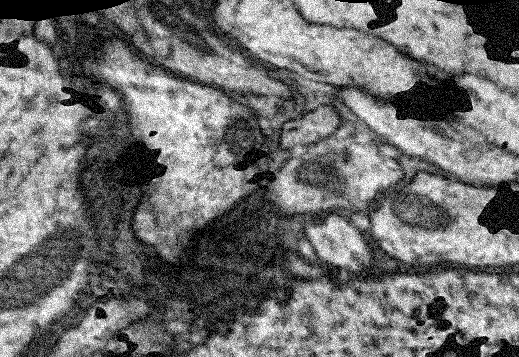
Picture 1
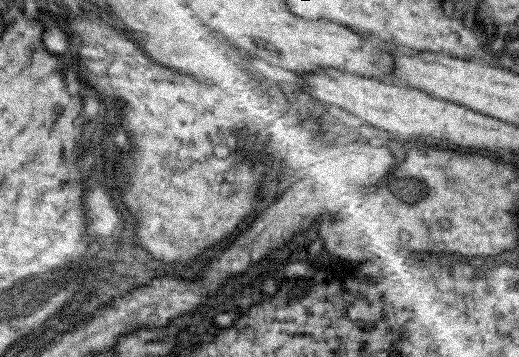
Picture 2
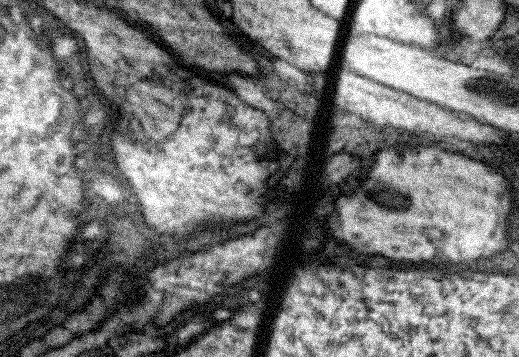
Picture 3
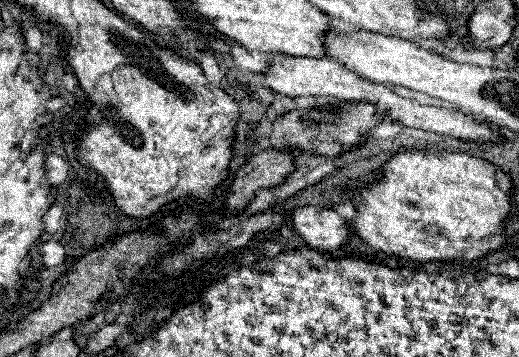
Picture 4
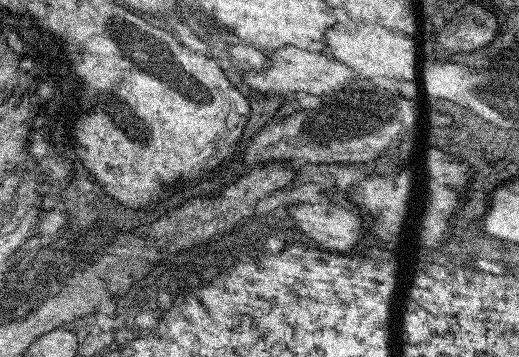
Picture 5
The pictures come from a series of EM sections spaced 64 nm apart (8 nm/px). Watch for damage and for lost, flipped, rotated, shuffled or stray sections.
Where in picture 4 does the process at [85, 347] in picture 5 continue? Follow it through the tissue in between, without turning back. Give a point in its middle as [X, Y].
[104, 340]

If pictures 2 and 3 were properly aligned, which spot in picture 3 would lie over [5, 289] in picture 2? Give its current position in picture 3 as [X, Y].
[12, 280]

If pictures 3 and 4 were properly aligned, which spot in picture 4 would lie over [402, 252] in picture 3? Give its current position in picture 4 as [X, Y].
[424, 253]

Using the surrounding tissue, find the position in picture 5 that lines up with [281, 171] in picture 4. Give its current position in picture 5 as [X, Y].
[295, 173]

